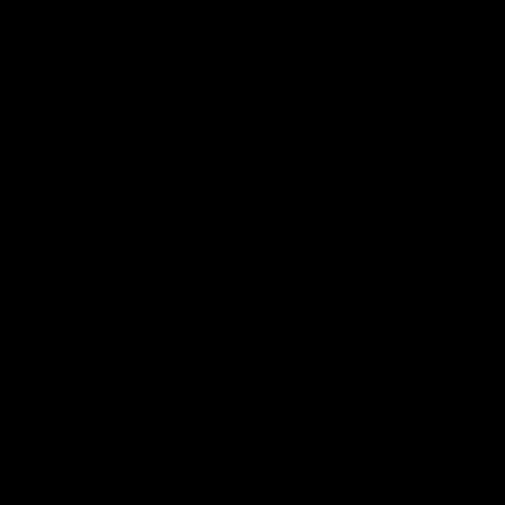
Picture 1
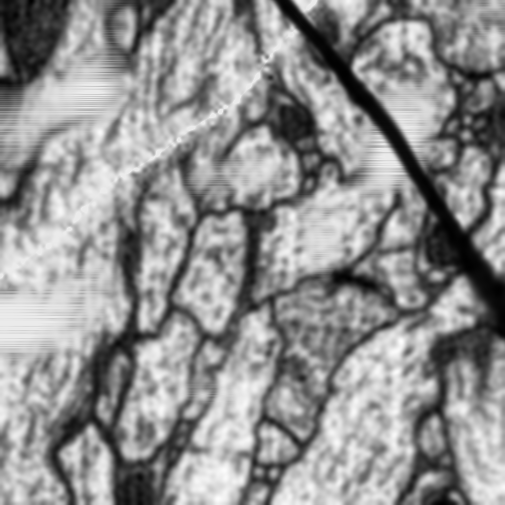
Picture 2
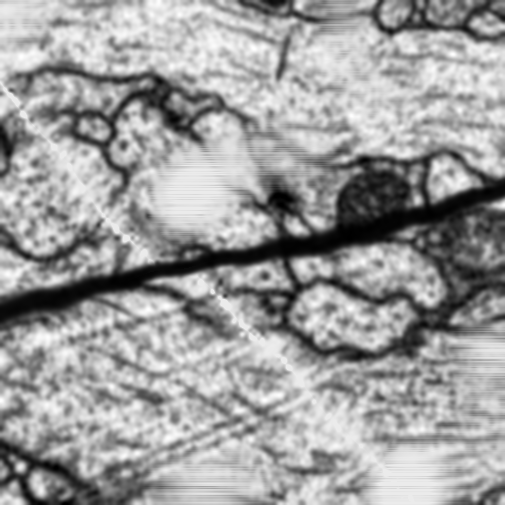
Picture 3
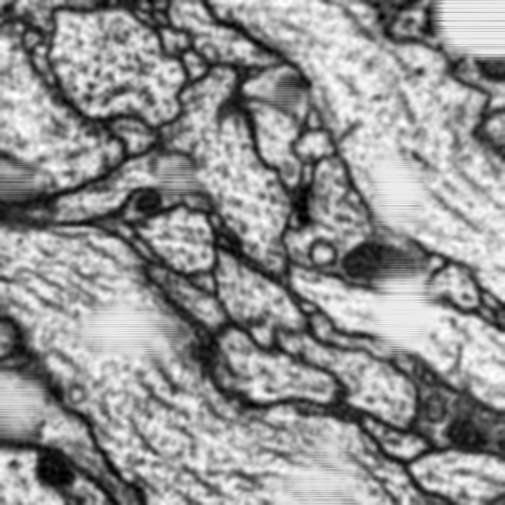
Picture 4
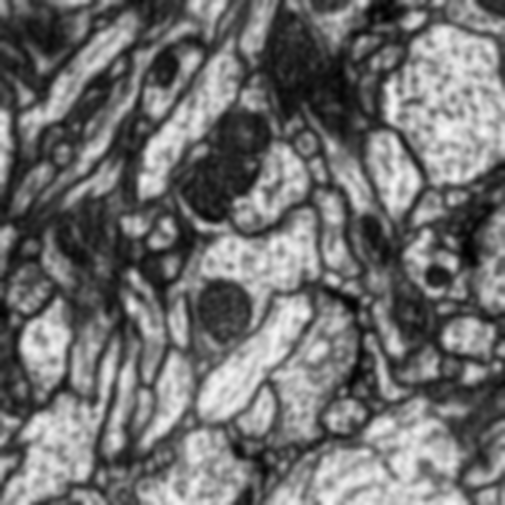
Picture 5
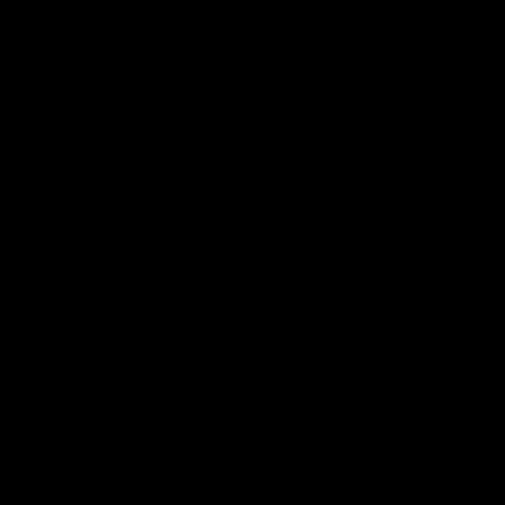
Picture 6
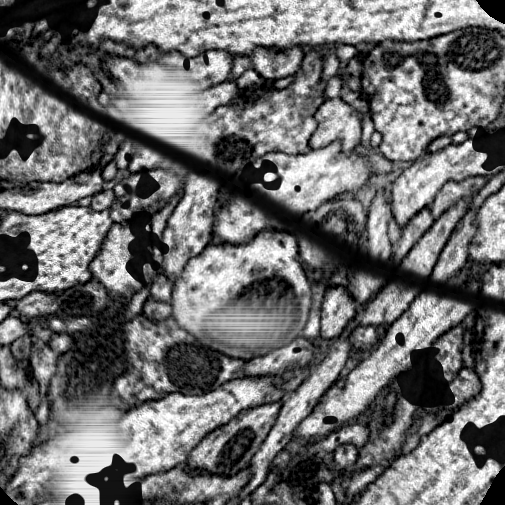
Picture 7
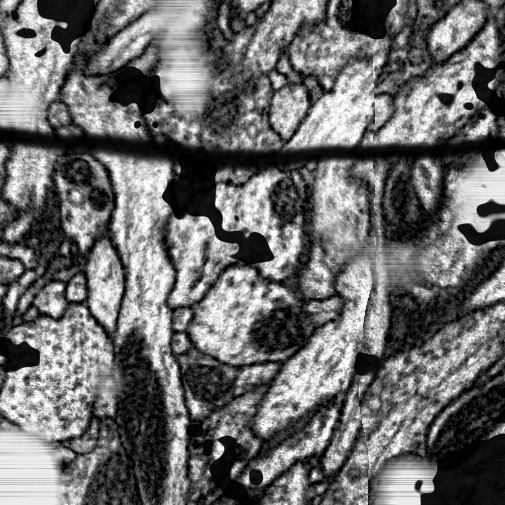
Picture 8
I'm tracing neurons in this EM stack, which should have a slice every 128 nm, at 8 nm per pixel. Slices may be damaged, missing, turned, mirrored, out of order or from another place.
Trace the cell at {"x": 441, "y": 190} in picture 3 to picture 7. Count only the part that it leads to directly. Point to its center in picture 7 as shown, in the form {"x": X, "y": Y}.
{"x": 336, "y": 119}

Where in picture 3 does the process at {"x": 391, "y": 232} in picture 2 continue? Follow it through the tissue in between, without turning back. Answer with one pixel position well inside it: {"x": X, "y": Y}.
{"x": 223, "y": 133}

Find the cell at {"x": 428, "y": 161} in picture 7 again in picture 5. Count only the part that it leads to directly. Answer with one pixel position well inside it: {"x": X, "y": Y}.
{"x": 176, "y": 389}

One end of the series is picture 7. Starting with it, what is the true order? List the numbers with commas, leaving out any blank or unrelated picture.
7, 5, 8, 2, 4, 3

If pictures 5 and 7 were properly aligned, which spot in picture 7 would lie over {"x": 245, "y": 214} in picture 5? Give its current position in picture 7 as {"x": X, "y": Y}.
{"x": 281, "y": 256}

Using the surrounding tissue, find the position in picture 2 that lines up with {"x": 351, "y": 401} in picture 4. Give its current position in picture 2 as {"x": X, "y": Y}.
{"x": 139, "y": 364}

